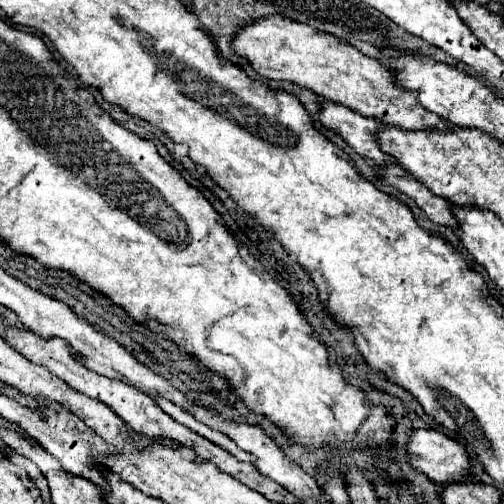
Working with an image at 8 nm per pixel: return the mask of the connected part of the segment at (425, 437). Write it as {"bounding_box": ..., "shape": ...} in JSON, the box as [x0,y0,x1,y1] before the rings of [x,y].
{"bounding_box":[408,429,470,483],"shape":[[[418,429],[408,441],[410,465],[426,473],[434,483],[460,483],[470,473],[470,455],[456,439],[434,431]]]}

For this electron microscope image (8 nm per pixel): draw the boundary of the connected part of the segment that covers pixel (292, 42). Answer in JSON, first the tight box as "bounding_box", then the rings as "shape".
{"bounding_box":[232,15,432,129],"shape":[[[272,15],[248,21],[232,37],[232,51],[250,61],[250,67],[274,81],[290,81],[322,95],[326,101],[346,105],[364,117],[380,123],[398,125],[402,129],[432,129],[432,113],[416,101],[416,91],[406,91],[394,85],[394,77],[386,65],[372,59],[358,49],[344,45],[334,35],[318,33],[310,25],[292,21],[288,17]]]}

